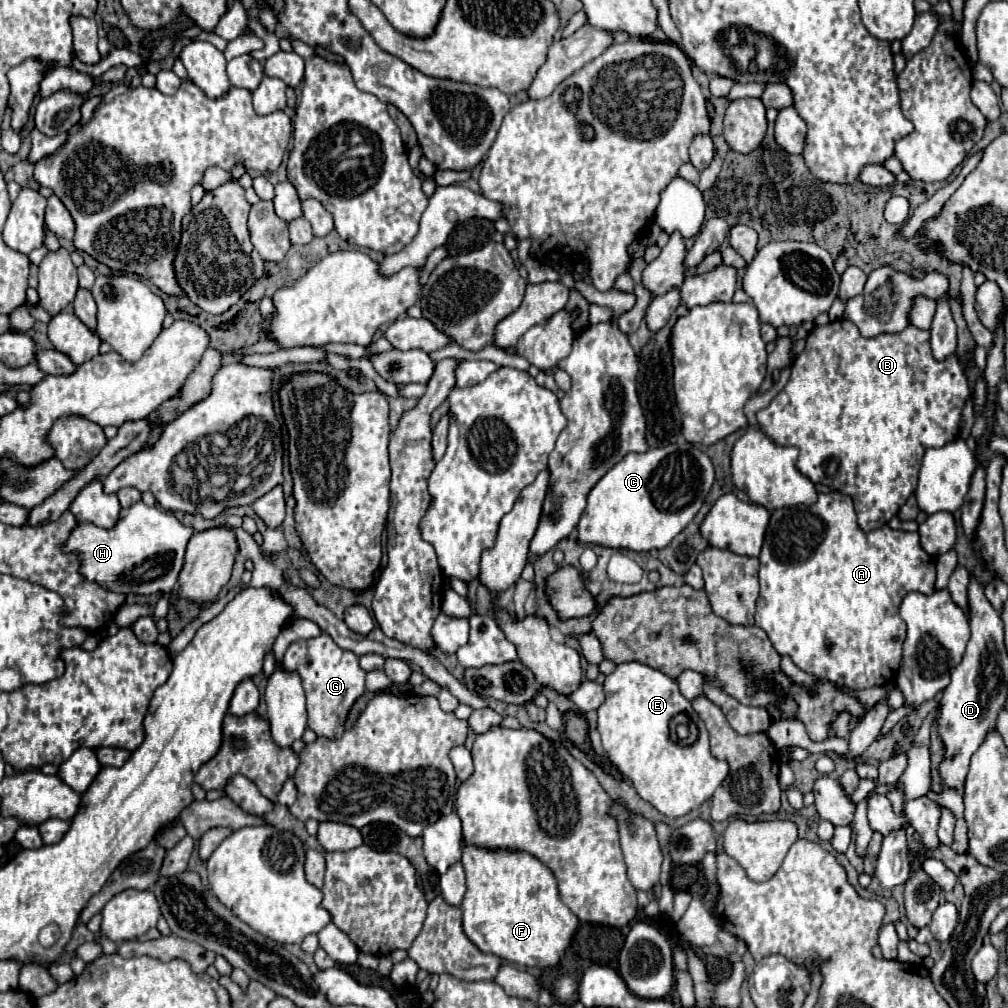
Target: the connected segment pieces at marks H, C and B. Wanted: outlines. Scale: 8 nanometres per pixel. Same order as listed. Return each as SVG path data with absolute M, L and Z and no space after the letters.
M136 502L120 510L112 528L98 528L92 522L78 522L62 546L62 552L76 554L80 560L80 576L96 582L104 590L120 594L156 594L170 592L184 564L186 544L194 530L178 522L178 518L158 506Z
M686 440L642 454L626 454L588 492L586 510L576 526L576 540L584 546L596 544L636 552L664 548L696 516L712 484L714 468L710 458Z
M842 318L842 320L836 320L836 322L830 322L826 326L816 326L808 338L806 338L806 348L804 352L792 362L792 374L790 374L790 380L788 384L782 388L782 392L768 404L768 408L760 410L758 412L758 424L760 424L760 430L778 446L796 446L800 450L800 456L798 456L798 462L796 462L796 468L808 476L814 484L824 484L828 488L834 488L838 492L844 492L844 494L850 494L852 500L854 500L854 508L856 508L856 514L858 514L858 526L864 530L864 532L870 532L870 530L876 530L884 524L888 524L900 510L900 506L916 492L916 484L918 484L918 466L922 462L922 456L926 452L926 448L940 448L952 440L956 440L960 436L960 420L962 420L962 410L964 410L964 404L966 400L972 396L972 390L970 390L970 384L968 384L968 378L964 374L964 368L960 364L960 360L956 358L956 354L948 356L946 360L936 360L932 356L932 350L930 350L930 330L922 330L922 328L916 328L916 326L908 326L904 332L898 332L898 334L880 334L876 338L864 338L858 328Z

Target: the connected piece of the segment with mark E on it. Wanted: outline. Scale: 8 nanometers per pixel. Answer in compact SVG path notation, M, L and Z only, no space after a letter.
M624 662L606 676L604 694L606 700L598 708L598 732L602 736L604 752L610 762L626 778L632 780L636 792L644 800L648 800L664 816L678 818L712 798L714 790L728 776L728 762L712 756L704 720L696 714L692 702L680 692L676 678L670 678L664 672L642 662Z

